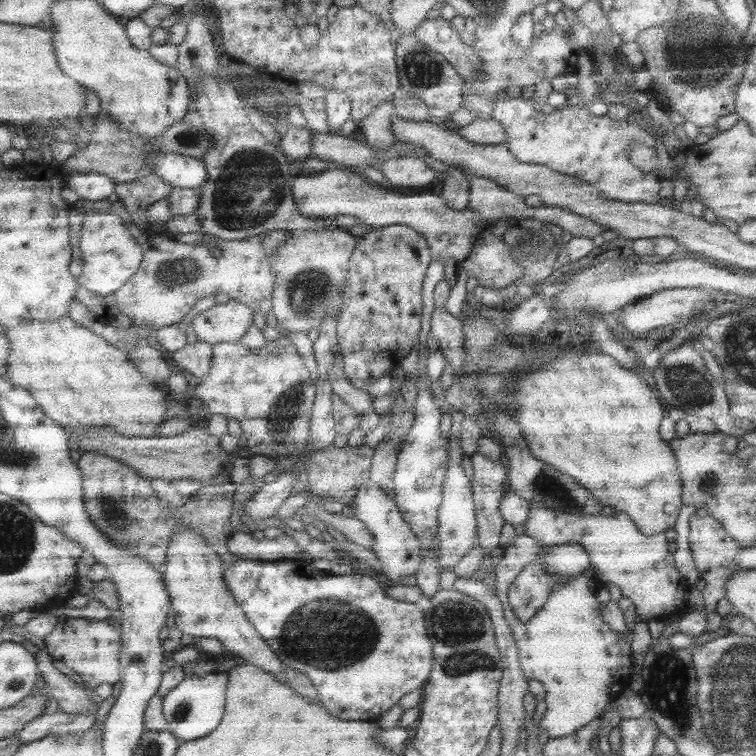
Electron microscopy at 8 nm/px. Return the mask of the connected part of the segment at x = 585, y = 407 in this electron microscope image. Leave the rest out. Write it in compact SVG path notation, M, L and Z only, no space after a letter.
M580 346L580 349L568 349L566 352L560 350L558 360L550 362L544 368L534 370L532 374L526 374L526 378L520 382L520 386L514 392L514 402L516 402L516 422L520 425L521 431L527 440L531 453L542 462L553 466L562 474L576 478L576 482L580 482L593 496L594 499L600 501L603 506L610 506L616 512L624 512L630 517L630 520L638 526L644 537L655 536L666 533L672 529L677 521L678 512L683 502L681 501L682 481L677 467L675 454L671 450L671 446L660 436L659 426L661 420L665 417L667 407L662 404L662 400L658 398L658 394L650 389L645 380L642 380L638 373L632 374L630 370L622 368L614 358L599 352L596 347Z

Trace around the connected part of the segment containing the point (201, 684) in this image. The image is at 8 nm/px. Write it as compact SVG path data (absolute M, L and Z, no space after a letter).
M212 672L204 677L193 675L186 677L165 700L165 715L172 731L183 744L193 739L204 738L212 734L223 721L227 709L227 692L230 682L229 672Z

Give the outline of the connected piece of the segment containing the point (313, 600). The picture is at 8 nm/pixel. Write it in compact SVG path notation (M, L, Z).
M241 559L234 567L226 570L226 579L228 587L231 588L235 598L239 601L240 606L246 612L247 618L255 625L255 629L270 644L270 648L279 656L283 665L292 669L299 670L305 674L315 686L318 693L320 703L332 716L340 718L340 720L350 721L376 721L381 717L383 712L390 710L395 704L399 704L401 696L408 694L415 688L421 688L427 681L428 675L433 666L434 656L433 647L425 627L425 611L421 604L412 604L409 602L400 602L394 598L390 598L386 594L385 582L382 581L372 571L365 572L366 576L354 576L354 574L346 574L337 576L332 573L318 573L311 564L305 563L303 560L278 560L278 561L260 561L260 560L243 560Z

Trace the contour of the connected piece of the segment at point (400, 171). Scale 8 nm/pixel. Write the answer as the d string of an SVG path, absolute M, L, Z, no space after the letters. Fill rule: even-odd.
M420 157L391 158L377 168L388 182L397 187L424 187L437 176Z

